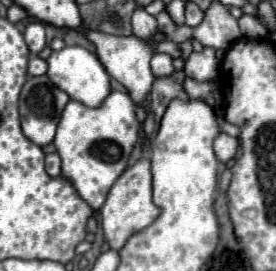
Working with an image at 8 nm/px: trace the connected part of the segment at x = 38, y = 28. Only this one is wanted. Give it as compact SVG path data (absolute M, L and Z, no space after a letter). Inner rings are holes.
M30 22L24 30L26 44L32 54L38 54L46 46L46 34L44 34L44 24L42 22Z

